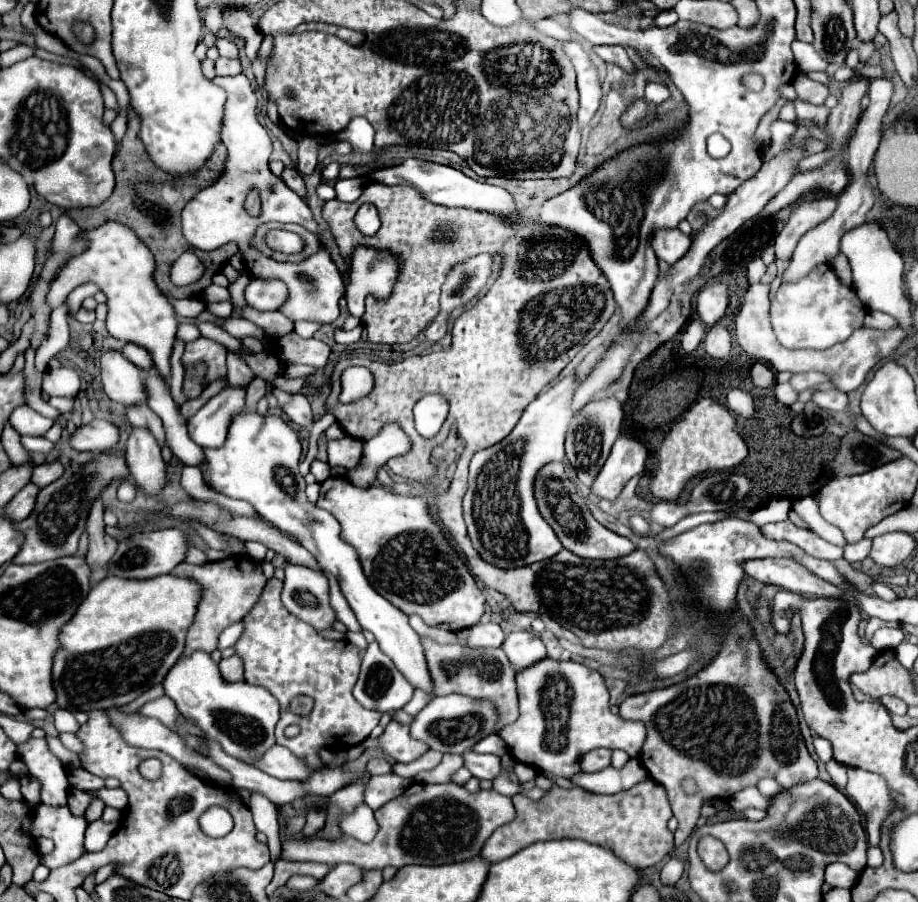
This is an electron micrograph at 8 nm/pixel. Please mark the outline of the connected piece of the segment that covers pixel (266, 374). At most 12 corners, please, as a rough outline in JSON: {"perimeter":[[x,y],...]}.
{"perimeter":[[273,353],[247,355],[245,363],[255,377],[279,377],[285,365]]}

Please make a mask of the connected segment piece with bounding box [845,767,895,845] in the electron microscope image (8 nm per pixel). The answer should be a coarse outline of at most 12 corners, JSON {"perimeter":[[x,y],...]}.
{"perimeter":[[847,767],[845,791],[865,817],[869,843],[895,811],[887,781]]}

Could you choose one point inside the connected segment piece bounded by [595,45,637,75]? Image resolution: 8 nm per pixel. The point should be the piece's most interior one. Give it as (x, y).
(610, 53)

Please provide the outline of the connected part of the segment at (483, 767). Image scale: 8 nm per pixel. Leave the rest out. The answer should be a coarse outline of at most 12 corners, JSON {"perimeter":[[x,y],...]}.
{"perimeter":[[467,751],[465,767],[477,779],[495,779],[501,759]]}

